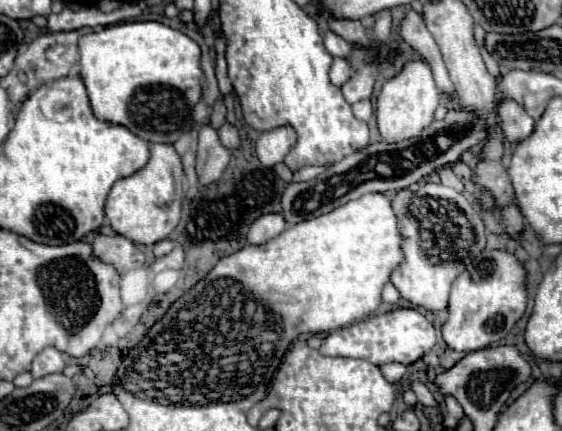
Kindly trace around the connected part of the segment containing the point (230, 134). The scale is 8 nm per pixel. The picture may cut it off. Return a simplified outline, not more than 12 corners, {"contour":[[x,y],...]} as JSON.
{"contour":[[222,125],[220,143],[230,151],[240,149],[242,139],[234,125]]}

